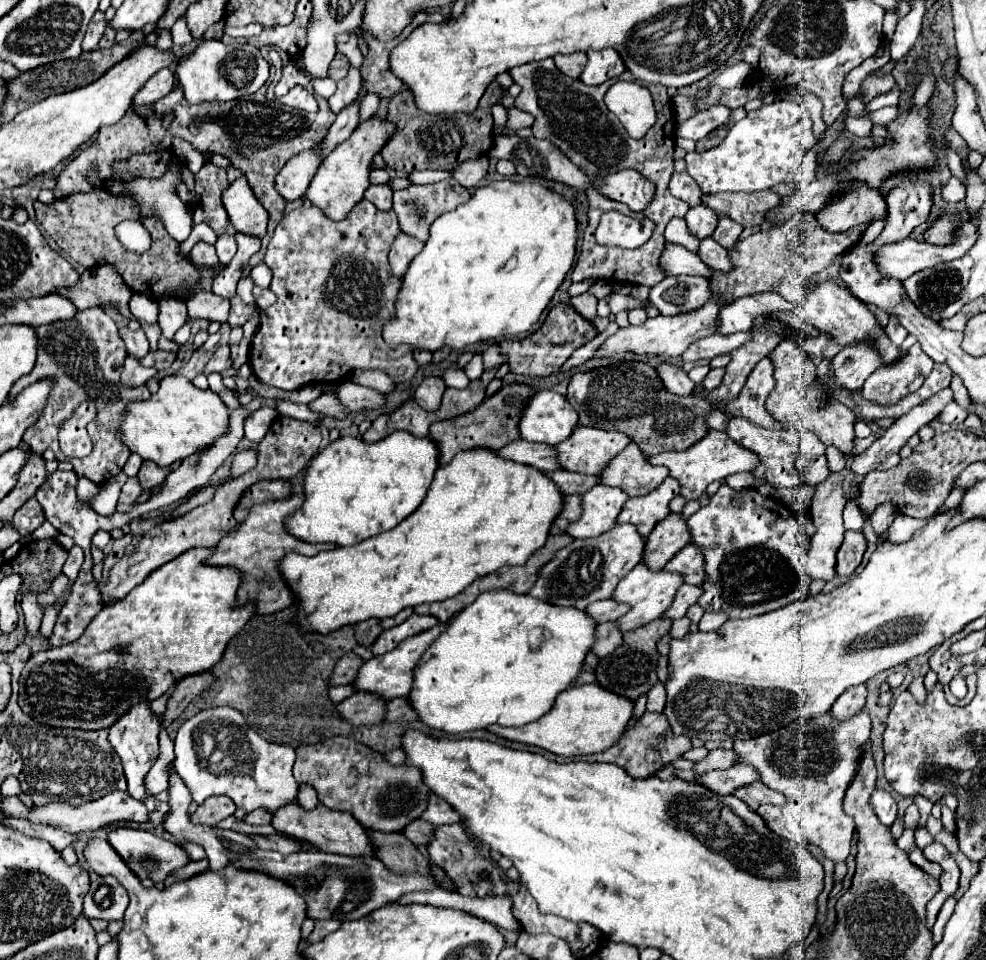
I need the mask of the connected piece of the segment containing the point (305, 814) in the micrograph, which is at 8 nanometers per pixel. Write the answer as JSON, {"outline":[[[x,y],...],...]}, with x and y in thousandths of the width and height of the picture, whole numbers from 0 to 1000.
{"outline":[[[301,835],[291,838],[277,848],[277,863],[326,888],[336,888],[346,892],[380,892],[372,865],[354,846],[336,844],[336,842],[330,842],[328,838],[324,838],[319,844],[309,844]]]}

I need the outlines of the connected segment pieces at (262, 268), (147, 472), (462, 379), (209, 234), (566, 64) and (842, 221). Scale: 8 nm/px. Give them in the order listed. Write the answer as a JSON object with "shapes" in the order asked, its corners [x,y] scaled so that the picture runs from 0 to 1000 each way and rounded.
{"shapes":[[[[261,275],[261,277],[257,277],[255,283],[253,283],[253,288],[255,288],[257,294],[259,294],[261,298],[265,298],[265,300],[273,300],[273,296],[275,296],[275,279],[273,279],[271,275]]],[[[147,479],[145,485],[143,485],[143,490],[141,490],[141,494],[139,494],[141,504],[143,504],[143,508],[145,508],[145,515],[141,517],[141,523],[149,523],[149,521],[153,519],[153,508],[165,504],[165,500],[169,498],[169,494],[171,494],[173,490],[177,490],[182,483],[184,483],[184,481],[173,483],[171,488],[163,488],[163,485],[159,485],[159,483],[153,483],[153,479]]],[[[460,381],[452,384],[449,396],[451,397],[453,403],[463,405],[471,405],[477,398],[471,385]]],[[[196,235],[196,242],[192,244],[192,248],[188,252],[184,252],[184,265],[188,267],[200,252],[218,254],[220,252],[220,244],[214,238],[210,238],[210,235]]],[[[583,54],[583,56],[575,56],[575,58],[563,58],[561,65],[573,79],[587,81],[587,77],[591,75],[591,71],[595,67],[595,56],[593,54]]],[[[867,192],[829,223],[829,231],[839,242],[857,242],[887,229],[900,229],[900,213],[896,204],[879,192]]]]}

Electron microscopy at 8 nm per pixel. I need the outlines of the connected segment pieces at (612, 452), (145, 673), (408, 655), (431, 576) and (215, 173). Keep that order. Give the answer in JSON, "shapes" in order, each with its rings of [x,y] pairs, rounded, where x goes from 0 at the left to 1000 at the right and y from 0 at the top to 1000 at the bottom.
{"shapes":[[[[585,444],[575,458],[567,460],[561,467],[571,490],[587,494],[608,494],[616,485],[616,481],[626,475],[636,463],[638,456],[630,450]]],[[[214,571],[190,573],[186,579],[161,590],[143,610],[139,610],[129,623],[106,631],[86,654],[80,667],[62,675],[44,677],[33,681],[19,706],[19,735],[25,744],[33,746],[46,756],[56,758],[80,758],[80,760],[102,760],[111,758],[133,733],[141,729],[159,729],[169,723],[180,708],[210,700],[224,688],[226,677],[234,663],[259,642],[255,629],[238,633],[238,621],[244,598],[238,592],[210,590],[208,583],[214,579]]],[[[443,650],[441,654],[433,656],[433,658],[427,658],[423,663],[417,663],[413,667],[409,667],[403,675],[399,675],[397,679],[388,681],[388,683],[380,683],[376,688],[372,688],[364,700],[362,700],[362,706],[358,710],[358,717],[362,721],[376,721],[376,723],[382,723],[384,727],[388,729],[399,729],[399,727],[405,727],[405,725],[413,725],[415,719],[417,719],[417,713],[419,713],[419,696],[423,692],[423,688],[427,685],[427,681],[433,677],[433,673],[453,654],[453,650]]],[[[494,469],[466,471],[461,475],[461,479],[457,479],[451,488],[445,488],[441,492],[441,500],[437,502],[437,508],[433,510],[431,523],[413,542],[409,542],[405,548],[401,548],[397,554],[388,554],[380,560],[372,560],[372,563],[368,563],[360,569],[354,569],[354,571],[338,571],[338,573],[332,573],[332,575],[324,575],[322,579],[315,579],[315,581],[305,579],[305,577],[291,577],[283,585],[283,598],[287,600],[289,608],[293,608],[297,621],[301,621],[303,633],[301,633],[301,640],[299,640],[299,652],[307,654],[307,658],[332,658],[334,660],[334,658],[340,658],[348,652],[362,650],[362,648],[368,648],[368,646],[374,646],[374,644],[399,644],[403,638],[407,638],[409,633],[415,633],[415,631],[425,631],[425,629],[431,629],[431,627],[437,629],[437,627],[457,623],[488,600],[494,600],[494,598],[498,598],[498,596],[502,596],[510,590],[530,588],[545,571],[549,571],[553,567],[557,550],[559,550],[559,546],[565,540],[569,529],[571,529],[571,517],[567,515],[567,508],[563,508],[563,504],[559,504],[559,500],[551,492],[547,492],[539,485],[532,485],[532,483],[510,479],[502,471],[494,471]]],[[[214,168],[209,169],[198,188],[198,217],[196,229],[212,233],[220,244],[238,244],[238,238],[232,231],[224,202],[230,198],[232,188],[230,179],[220,175]]]]}

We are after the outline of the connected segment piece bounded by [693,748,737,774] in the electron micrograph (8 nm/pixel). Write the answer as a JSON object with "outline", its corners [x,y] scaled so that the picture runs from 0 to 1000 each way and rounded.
{"outline":[[[721,781],[713,792],[705,794],[705,804],[707,806],[713,806],[713,804],[721,804],[721,802],[727,802],[727,800],[739,800],[745,796],[745,783],[743,781]]]}

